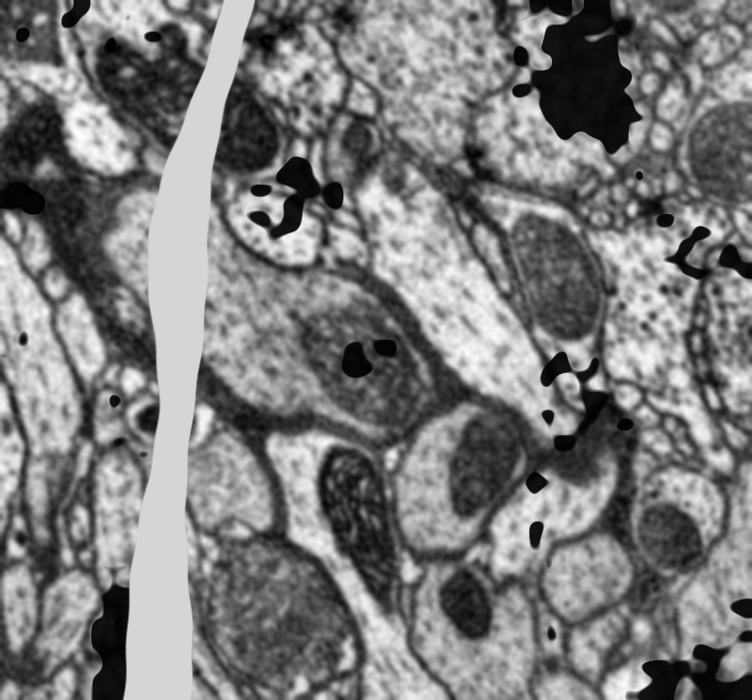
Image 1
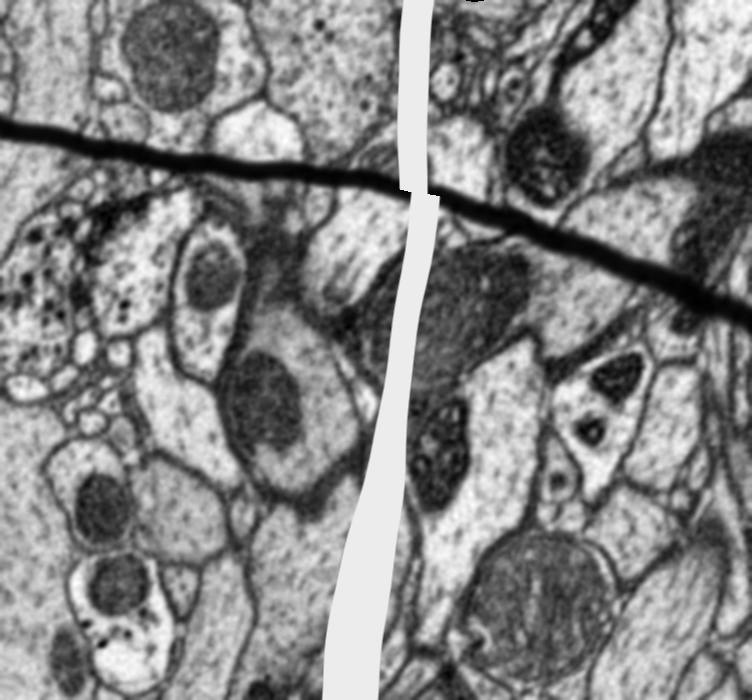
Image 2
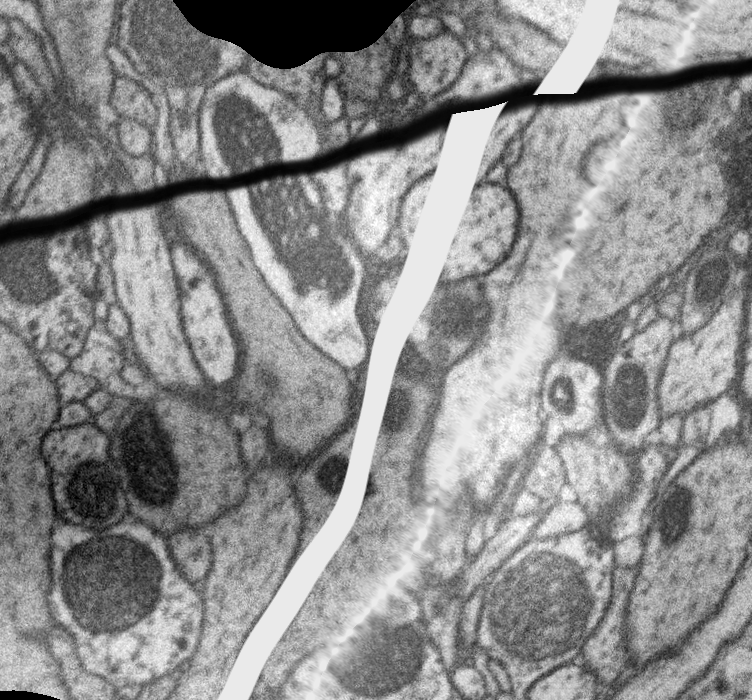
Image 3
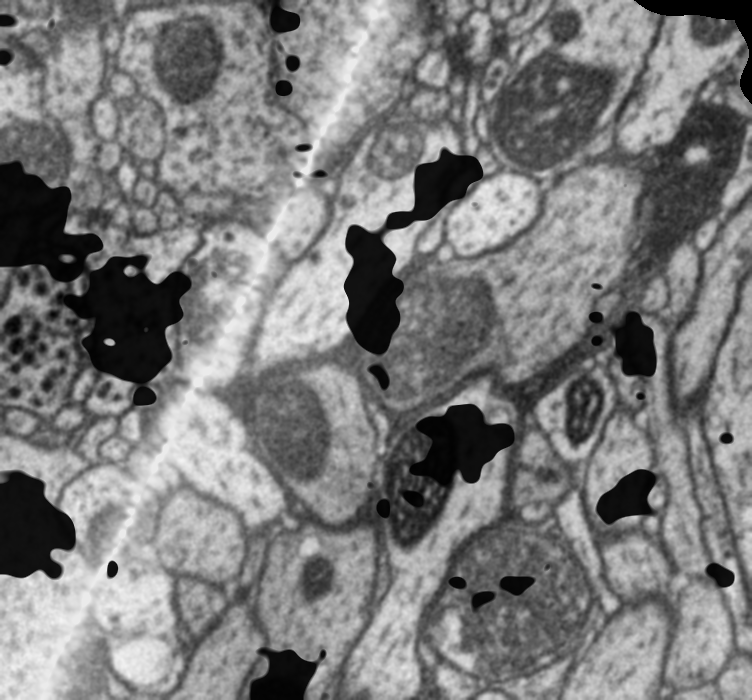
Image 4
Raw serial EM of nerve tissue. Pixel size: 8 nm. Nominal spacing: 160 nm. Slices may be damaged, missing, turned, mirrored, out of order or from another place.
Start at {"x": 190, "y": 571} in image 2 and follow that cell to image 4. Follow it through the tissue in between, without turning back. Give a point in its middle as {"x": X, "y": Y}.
{"x": 201, "y": 605}

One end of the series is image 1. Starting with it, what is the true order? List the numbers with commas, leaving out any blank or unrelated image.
1, 4, 2, 3

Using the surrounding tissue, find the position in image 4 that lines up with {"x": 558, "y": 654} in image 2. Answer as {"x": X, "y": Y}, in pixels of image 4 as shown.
{"x": 534, "y": 644}

